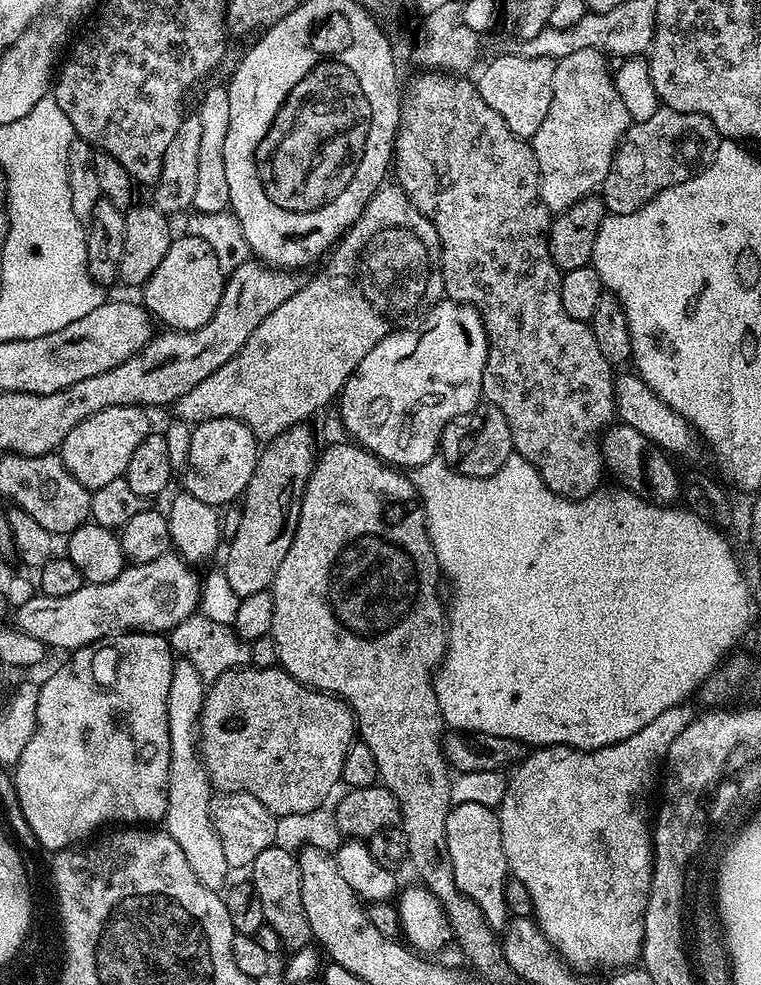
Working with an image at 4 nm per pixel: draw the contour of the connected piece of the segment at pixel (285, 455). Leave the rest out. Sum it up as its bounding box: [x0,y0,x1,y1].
[222,424,318,598]

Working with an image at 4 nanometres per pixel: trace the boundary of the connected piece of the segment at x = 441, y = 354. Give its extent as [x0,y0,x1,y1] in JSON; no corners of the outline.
[338,299,488,470]

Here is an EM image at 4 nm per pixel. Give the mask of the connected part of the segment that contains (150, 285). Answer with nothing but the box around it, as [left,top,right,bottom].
[141,234,226,331]

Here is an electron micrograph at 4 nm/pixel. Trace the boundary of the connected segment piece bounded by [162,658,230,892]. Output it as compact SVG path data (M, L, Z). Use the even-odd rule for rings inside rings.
M177 659L170 680L170 698L166 698L170 726L170 770L166 814L162 824L170 838L178 842L182 854L186 854L186 862L190 862L190 870L194 870L198 882L210 890L220 892L229 883L230 869L226 853L222 851L222 842L218 842L218 830L214 830L214 822L210 822L210 802L214 789L204 759L200 756L200 719L205 695L206 683L198 670L187 659Z

